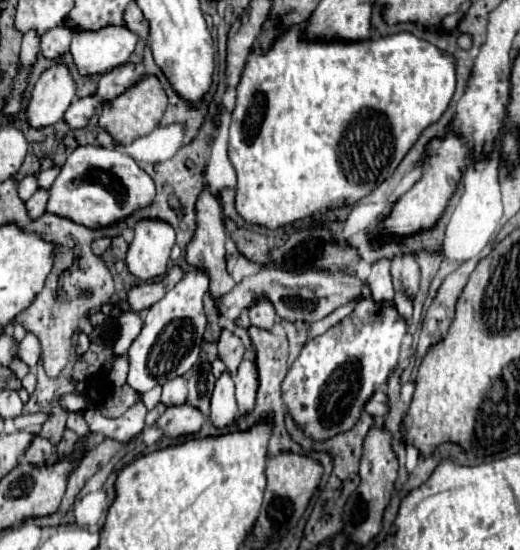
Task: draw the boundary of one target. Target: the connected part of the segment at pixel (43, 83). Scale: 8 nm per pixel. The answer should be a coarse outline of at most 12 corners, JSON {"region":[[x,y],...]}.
{"region":[[69,70],[37,80],[25,116],[31,128],[59,122],[75,96]]}

